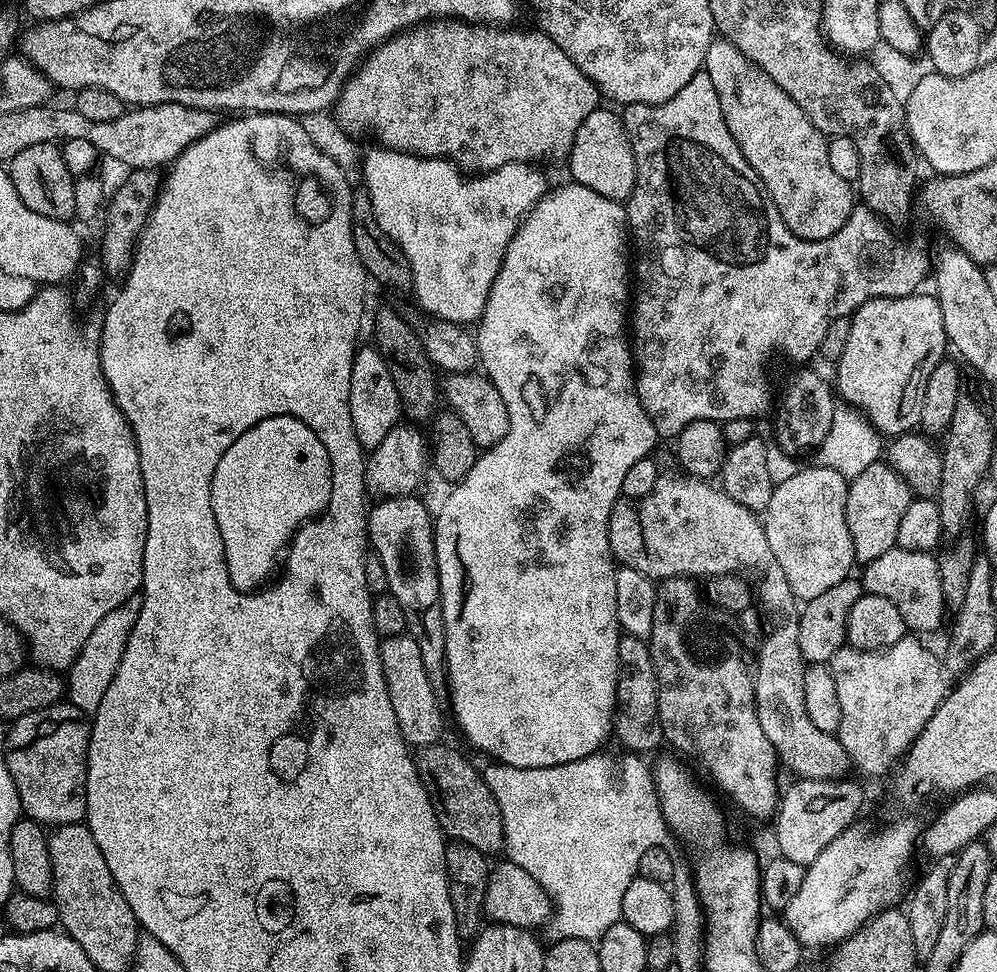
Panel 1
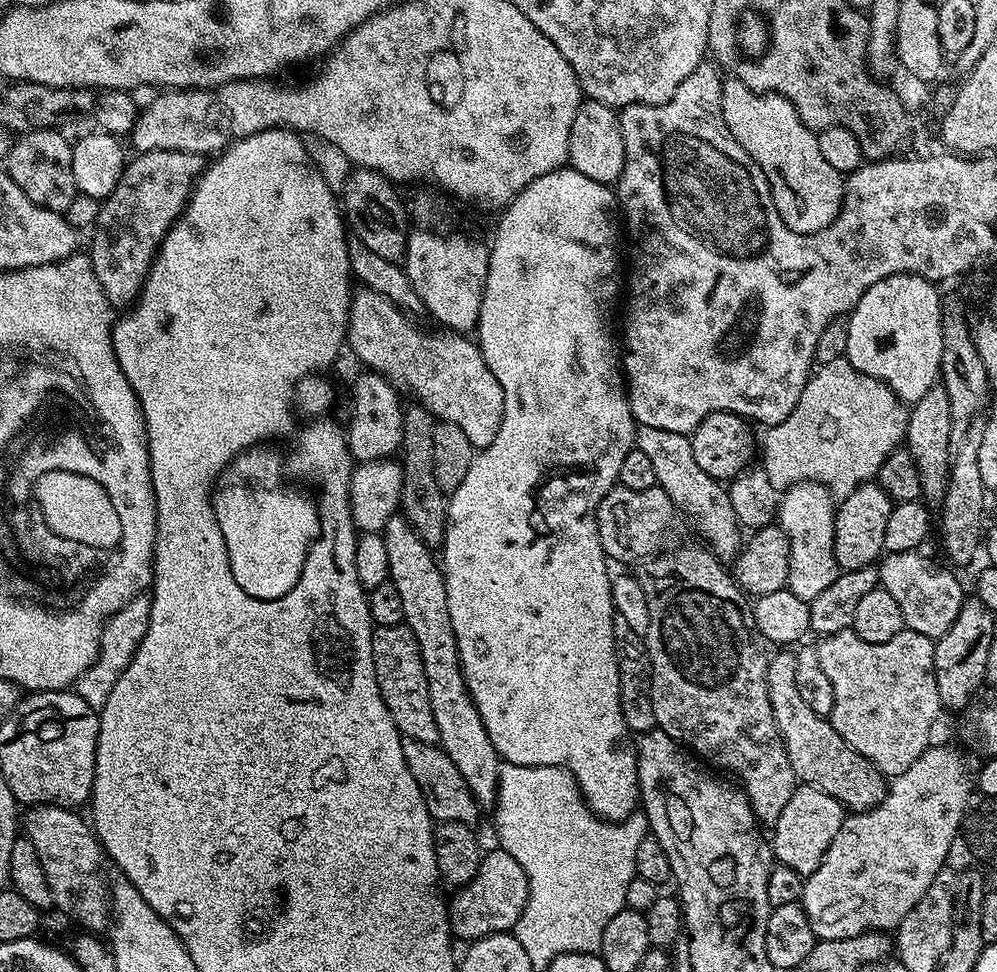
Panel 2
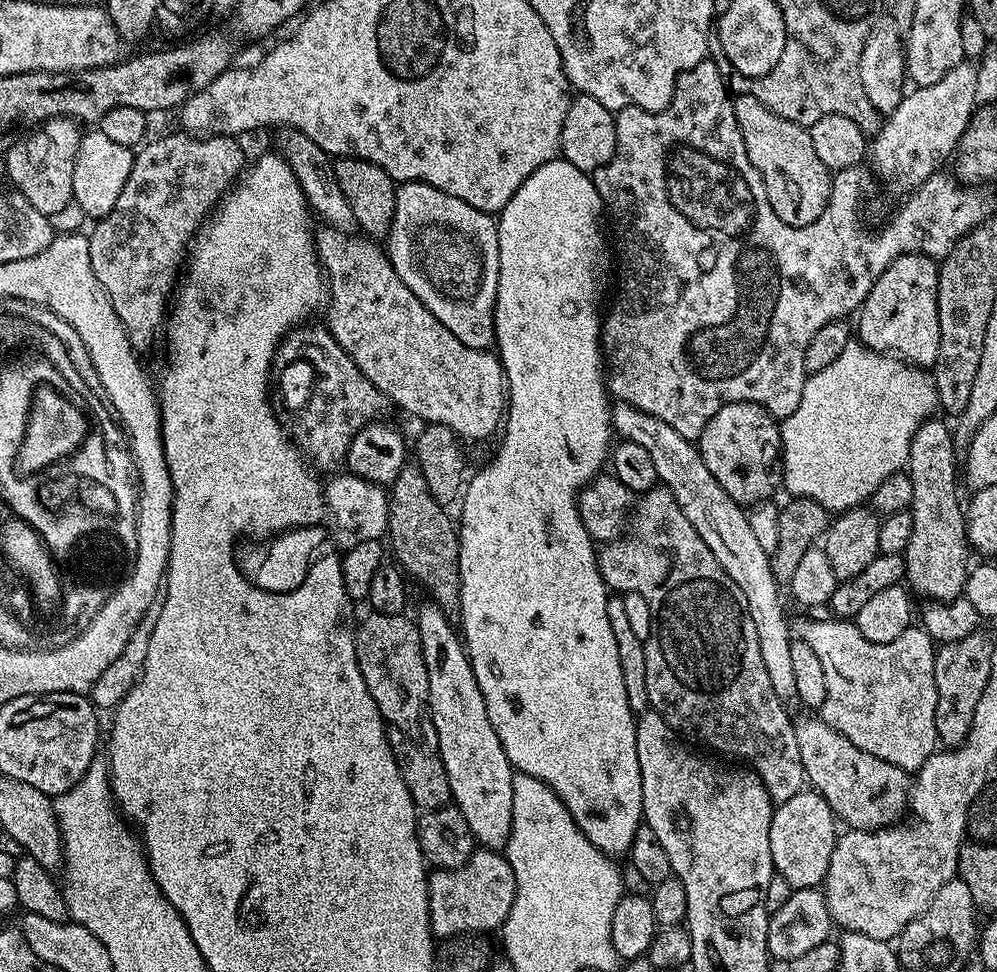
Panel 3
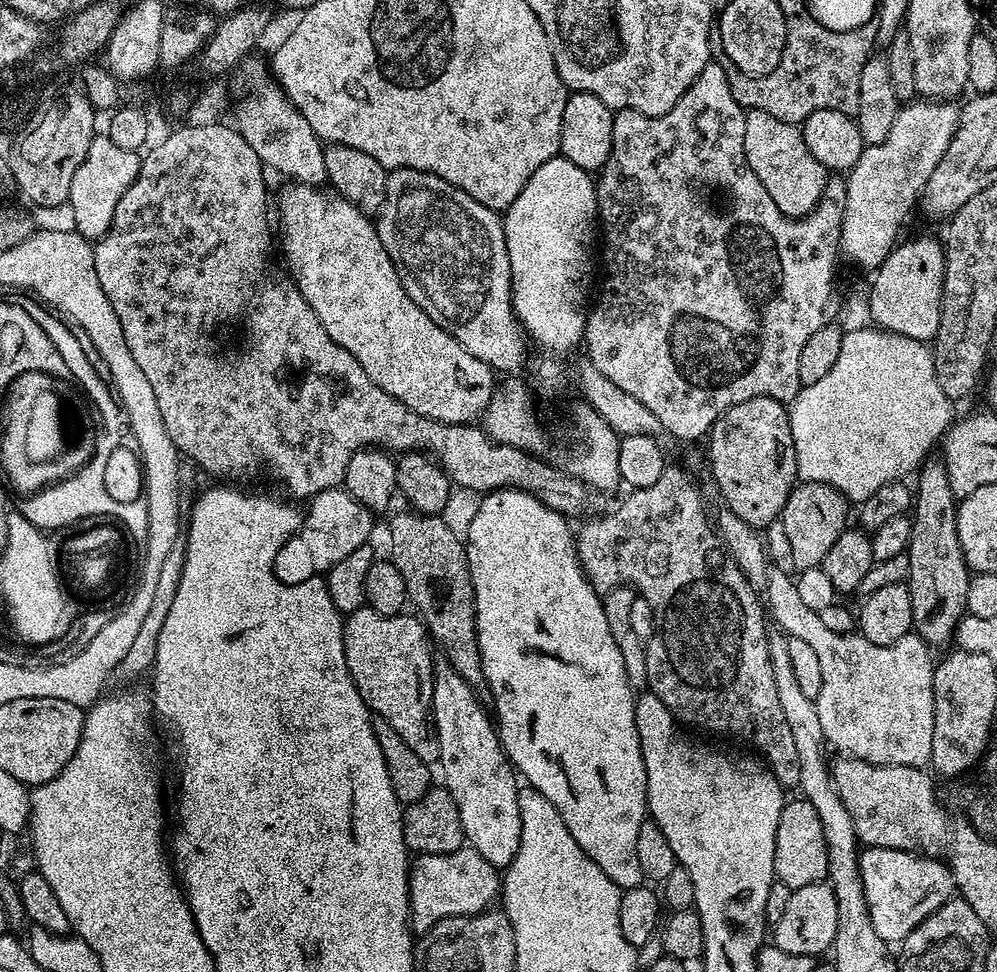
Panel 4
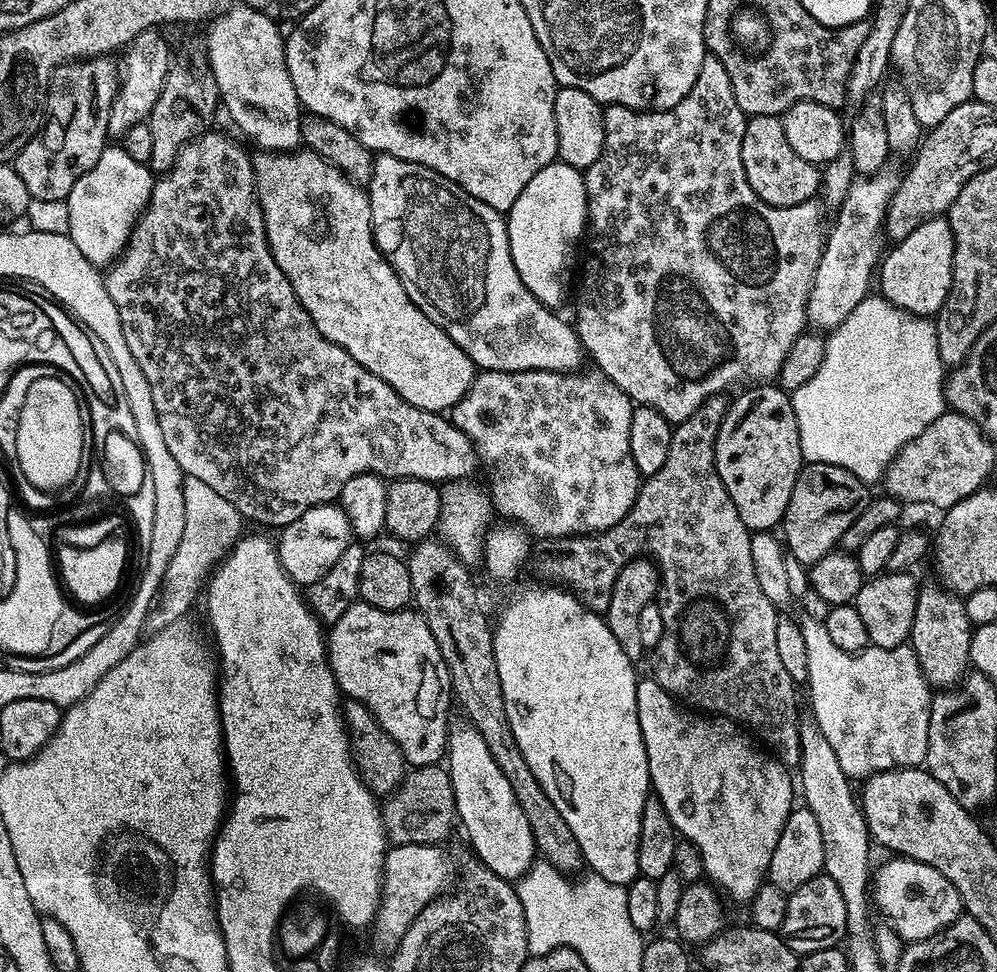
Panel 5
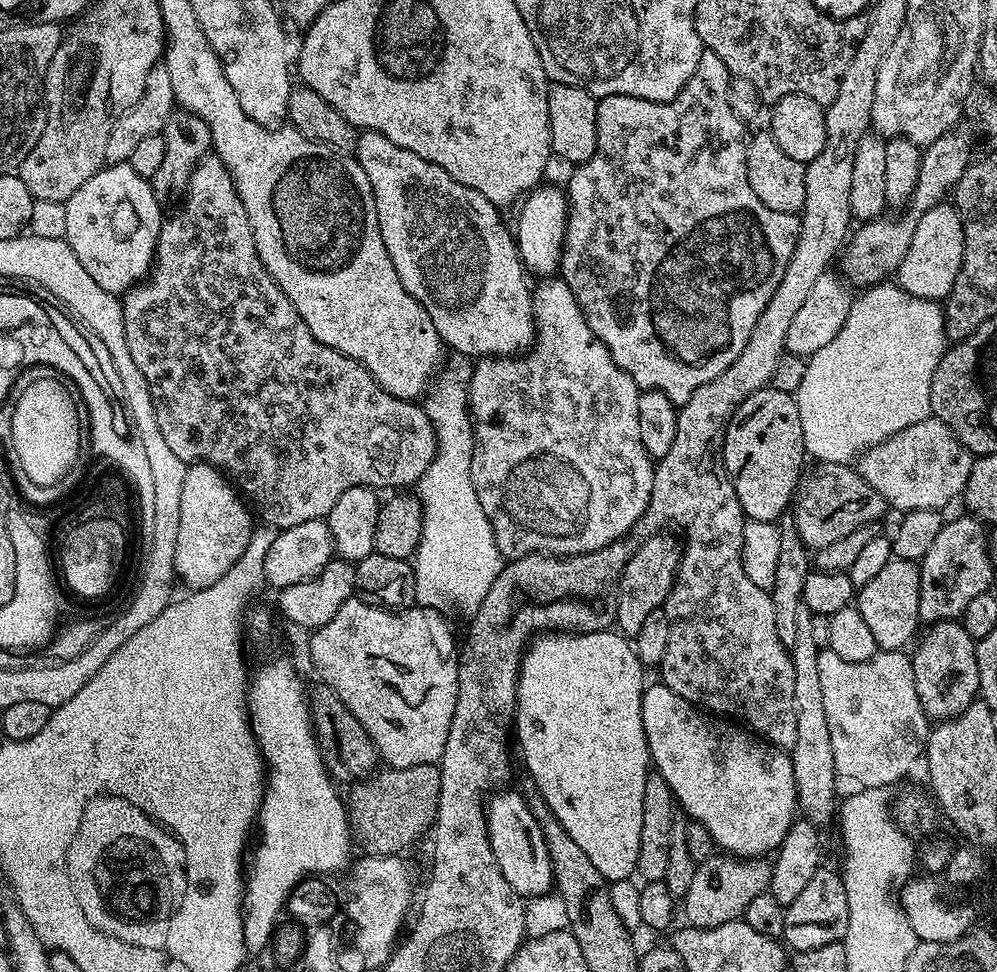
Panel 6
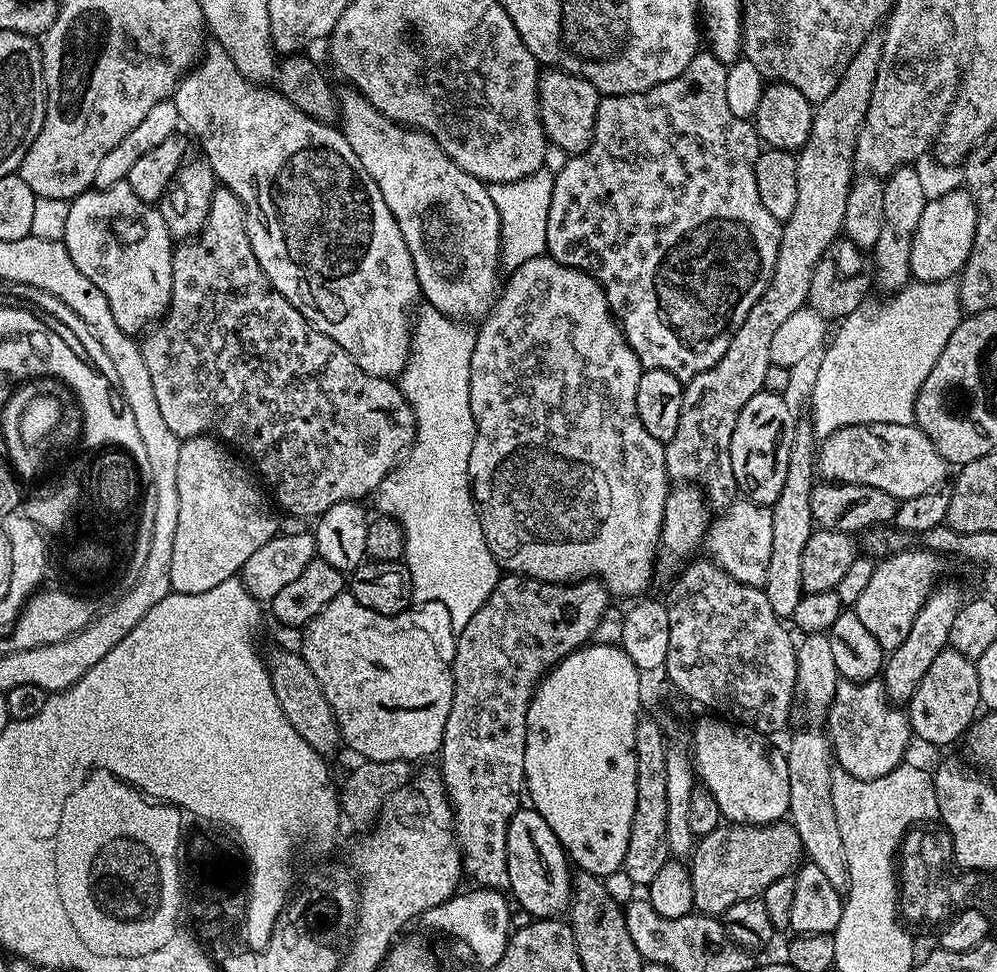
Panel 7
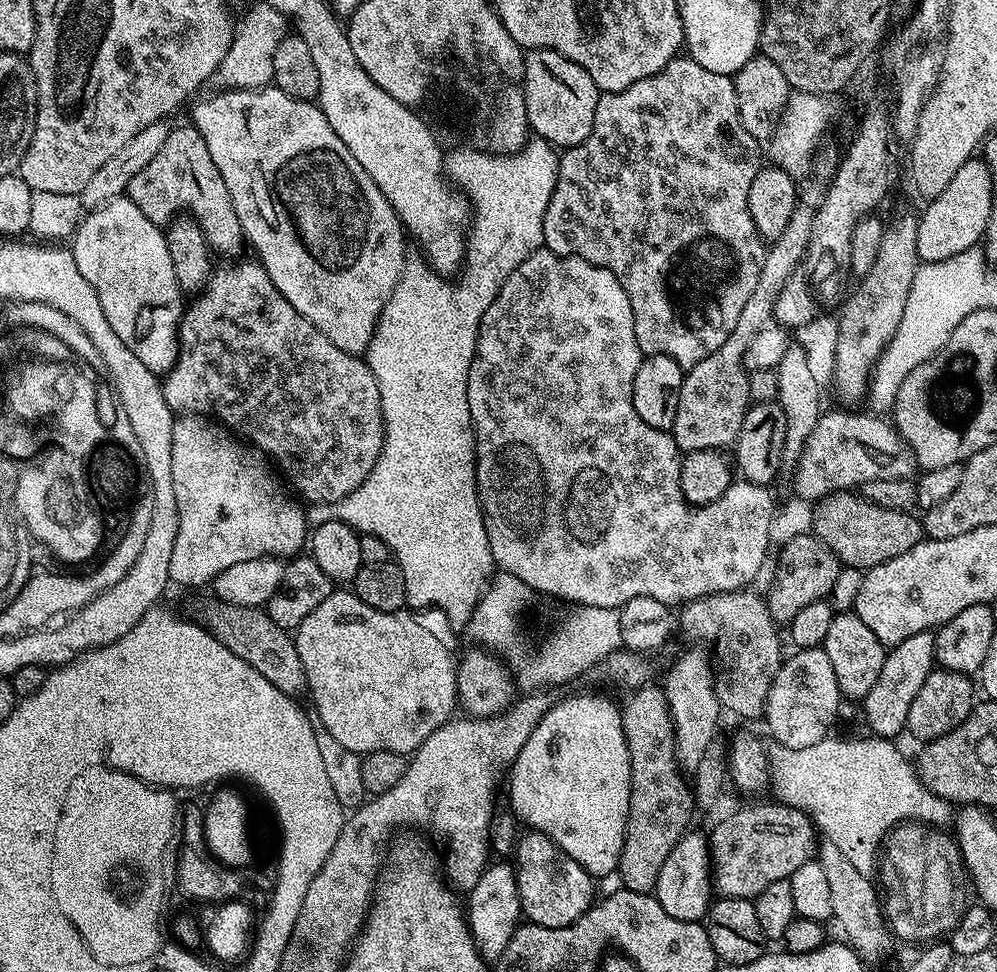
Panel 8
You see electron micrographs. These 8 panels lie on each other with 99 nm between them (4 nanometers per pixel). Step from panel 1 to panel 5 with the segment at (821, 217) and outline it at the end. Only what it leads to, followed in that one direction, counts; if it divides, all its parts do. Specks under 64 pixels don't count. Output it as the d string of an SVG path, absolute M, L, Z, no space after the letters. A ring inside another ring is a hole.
M754 116L748 120L742 134L742 170L746 170L750 190L754 190L762 202L775 208L798 206L820 192L821 169L806 162L806 158L801 158L791 148L784 121L779 116Z

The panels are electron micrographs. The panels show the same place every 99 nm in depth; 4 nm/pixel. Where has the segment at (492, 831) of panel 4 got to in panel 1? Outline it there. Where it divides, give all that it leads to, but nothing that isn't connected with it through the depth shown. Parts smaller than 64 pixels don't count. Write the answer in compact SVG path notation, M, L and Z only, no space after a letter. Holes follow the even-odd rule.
M419 495L386 496L377 499L368 509L368 542L371 551L386 570L388 591L402 605L406 613L407 635L418 642L426 678L437 694L445 691L448 683L446 662L446 630L442 618L440 575L436 561L434 516L419 500Z

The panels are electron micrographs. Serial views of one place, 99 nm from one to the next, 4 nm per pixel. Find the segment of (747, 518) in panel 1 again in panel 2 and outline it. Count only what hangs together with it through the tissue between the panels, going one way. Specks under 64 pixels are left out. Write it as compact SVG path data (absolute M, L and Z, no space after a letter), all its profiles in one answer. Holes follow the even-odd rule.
M617 483L602 498L596 511L598 538L602 542L604 555L615 563L617 560L620 564L635 565L663 553L666 548L664 543L676 524L676 516L676 503L668 497L666 490L658 486L650 490L630 490Z

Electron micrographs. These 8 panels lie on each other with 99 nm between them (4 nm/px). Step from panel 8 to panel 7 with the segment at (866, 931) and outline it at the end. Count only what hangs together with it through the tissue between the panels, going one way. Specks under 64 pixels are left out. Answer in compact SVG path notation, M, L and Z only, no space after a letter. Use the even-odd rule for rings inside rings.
M808 728L796 733L786 747L790 779L788 818L802 839L805 857L820 869L834 888L843 891L848 884L848 863L842 834L839 833L837 811L833 804L832 770L834 758L831 741L820 729Z

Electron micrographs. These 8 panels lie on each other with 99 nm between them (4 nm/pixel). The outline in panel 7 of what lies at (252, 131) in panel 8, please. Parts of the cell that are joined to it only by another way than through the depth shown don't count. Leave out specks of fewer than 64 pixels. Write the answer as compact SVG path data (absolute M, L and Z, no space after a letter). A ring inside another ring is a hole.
M208 42L205 43L203 53L196 61L195 68L180 79L174 99L178 106L181 125L185 129L188 127L196 135L196 140L204 151L201 153L210 162L212 173L217 181L223 187L229 188L242 202L254 258L258 258L258 266L262 266L273 288L284 295L296 307L298 314L302 314L302 318L306 318L319 332L334 338L334 342L338 342L338 346L342 346L342 350L346 350L346 354L350 354L350 358L354 358L354 362L358 362L358 366L362 366L366 374L385 378L399 377L408 360L408 350L412 347L412 325L414 309L417 307L416 300L421 299L420 283L416 277L414 262L410 258L410 250L406 246L406 238L402 238L402 230L398 230L398 222L394 222L394 214L390 214L390 206L386 206L386 201L382 199L382 190L374 186L374 178L366 174L362 162L358 162L354 150L350 150L350 142L346 142L344 133L339 127L318 122L310 118L310 114L302 114L302 110L298 110L298 106L294 106L294 102L287 100L279 90L269 88L257 86L248 80L235 68L230 54L220 44Z

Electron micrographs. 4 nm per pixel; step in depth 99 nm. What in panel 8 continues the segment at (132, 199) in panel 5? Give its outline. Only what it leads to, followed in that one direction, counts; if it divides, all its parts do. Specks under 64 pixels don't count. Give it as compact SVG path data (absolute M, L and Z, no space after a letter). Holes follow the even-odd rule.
M127 195L103 204L101 208L91 209L77 225L70 240L70 251L74 262L78 262L78 270L90 286L94 286L94 294L98 294L98 302L102 302L102 310L106 313L114 334L126 342L127 348L150 370L157 374L166 374L174 366L180 353L180 318L186 307L185 297L178 286L178 278L174 278L174 262L170 262L170 250L166 246L165 229L161 225L150 222L138 206L128 199Z

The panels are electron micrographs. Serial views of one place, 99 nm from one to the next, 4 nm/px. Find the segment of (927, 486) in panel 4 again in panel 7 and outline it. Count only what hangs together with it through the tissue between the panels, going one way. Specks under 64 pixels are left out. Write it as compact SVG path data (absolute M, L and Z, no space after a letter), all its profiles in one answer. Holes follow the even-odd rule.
M949 646L940 651L938 658L930 662L930 670L922 674L918 690L914 690L906 702L906 715L912 727L912 735L917 741L952 744L956 739L957 743L972 727L981 708L976 661L958 654L958 650Z

